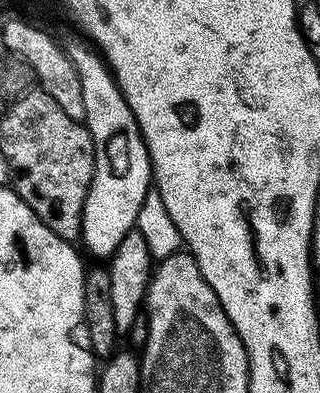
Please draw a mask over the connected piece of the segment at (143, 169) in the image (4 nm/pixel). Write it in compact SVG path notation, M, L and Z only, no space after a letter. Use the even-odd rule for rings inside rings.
M77 39L70 45L66 44L64 49L82 83L86 111L84 123L94 143L94 177L82 207L80 244L94 256L109 258L116 246L120 246L124 234L137 225L140 206L147 192L151 191L150 155L136 118L110 73L110 65L85 39Z

